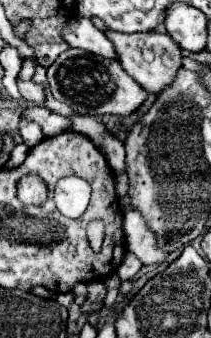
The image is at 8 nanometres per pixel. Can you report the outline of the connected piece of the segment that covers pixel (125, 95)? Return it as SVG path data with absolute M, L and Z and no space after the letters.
M69 48L67 52L63 52L47 68L47 76L51 94L57 100L69 104L79 114L131 116L147 100L147 92L137 82L131 82L131 76L127 76L117 60L107 60L77 48Z

